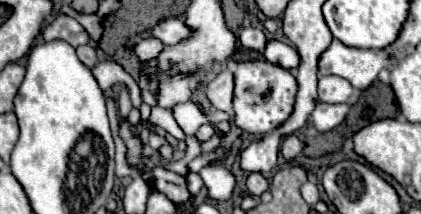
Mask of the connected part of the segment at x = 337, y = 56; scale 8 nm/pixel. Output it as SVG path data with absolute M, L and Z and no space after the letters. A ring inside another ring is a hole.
M332 40L332 46L320 58L320 74L336 74L348 80L354 88L366 90L376 80L380 70L390 70L394 66L392 50L360 50L344 46Z

